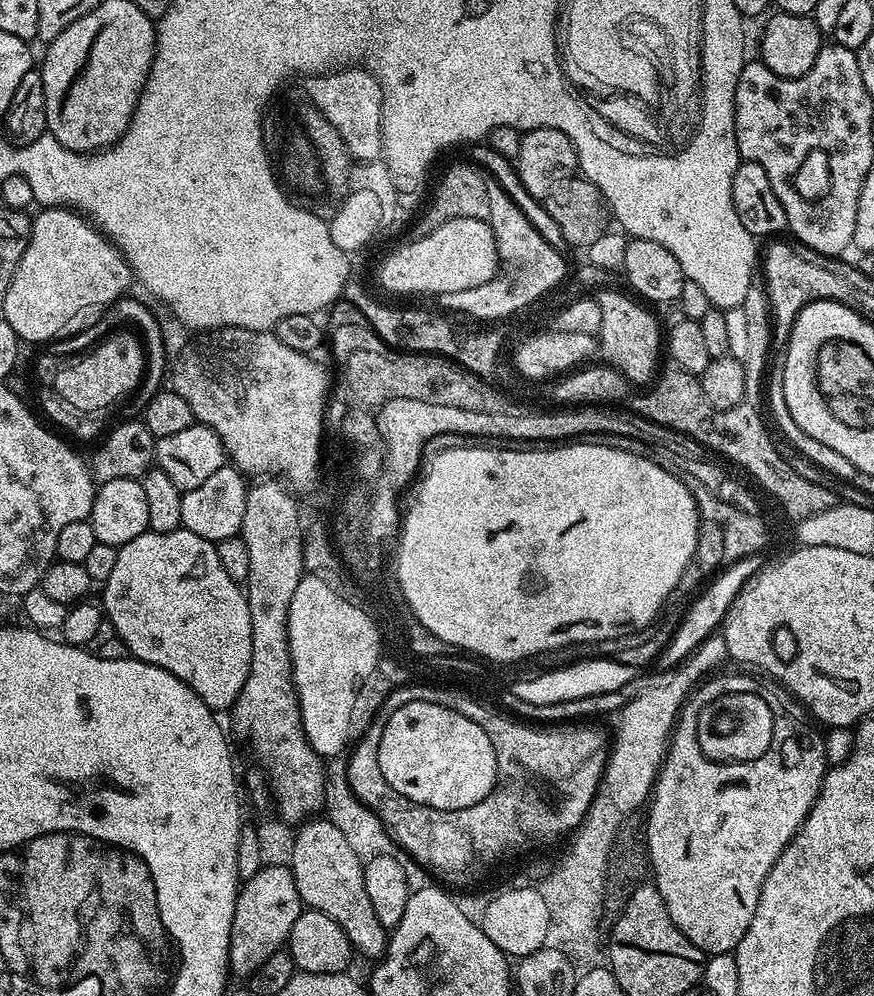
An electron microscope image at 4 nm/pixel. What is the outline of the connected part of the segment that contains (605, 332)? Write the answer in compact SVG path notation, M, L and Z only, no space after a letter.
M600 290L600 293L596 292L594 296L598 302L598 306L602 308L602 326L598 335L598 352L601 357L604 355L605 361L603 360L603 363L611 366L633 385L634 383L644 384L648 379L651 381L658 372L656 359L659 358L660 352L662 356L662 328L660 332L655 318L643 308L645 305L639 299L633 298L631 295L628 295L629 297L623 296L620 292L604 291L608 290Z

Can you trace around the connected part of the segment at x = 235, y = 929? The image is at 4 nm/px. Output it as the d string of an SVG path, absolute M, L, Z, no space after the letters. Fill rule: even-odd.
M265 863L254 878L243 881L236 893L236 905L232 915L232 933L228 943L228 966L233 977L247 978L270 958L270 954L281 951L287 945L290 930L298 922L302 911L298 886L292 877L291 867Z

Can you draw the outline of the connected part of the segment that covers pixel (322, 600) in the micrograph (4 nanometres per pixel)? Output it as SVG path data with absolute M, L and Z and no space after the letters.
M305 574L290 598L288 615L288 645L292 659L292 677L296 683L296 697L300 703L300 717L306 738L310 746L321 758L336 758L343 748L349 747L348 738L353 735L350 713L353 711L356 696L356 684L366 682L368 668L375 668L380 660L382 635L376 626L377 621L363 608L351 604L347 595L330 590L325 582L312 575Z

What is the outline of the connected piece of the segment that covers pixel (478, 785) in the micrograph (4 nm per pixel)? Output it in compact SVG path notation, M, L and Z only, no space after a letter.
M435 700L406 702L406 706L398 706L398 710L394 710L394 714L390 714L390 722L386 722L386 730L382 730L382 742L378 742L378 766L382 766L382 774L386 778L386 782L390 782L390 786L394 786L394 790L398 790L398 794L410 798L410 802L418 802L422 806L430 806L434 810L446 810L447 812L462 810L466 806L474 806L478 802L482 802L487 796L492 795L497 787L496 766L498 766L498 760L492 755L492 748L486 747L485 735L486 730L482 730L482 726L478 726L478 722L466 718L456 708L437 704Z

